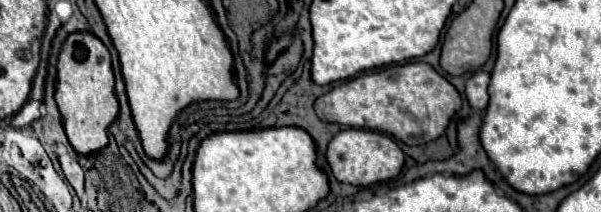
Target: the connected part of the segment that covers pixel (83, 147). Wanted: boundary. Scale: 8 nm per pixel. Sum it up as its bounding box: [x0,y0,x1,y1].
[55,32,119,154]

